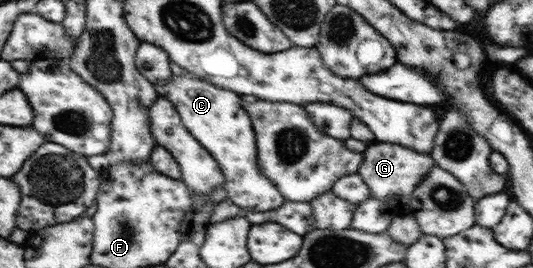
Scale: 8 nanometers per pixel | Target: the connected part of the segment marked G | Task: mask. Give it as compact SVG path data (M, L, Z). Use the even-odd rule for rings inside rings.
M377 142L377 145L367 147L367 151L363 155L365 157L359 167L359 175L369 185L371 197L379 200L387 200L389 195L407 197L409 193L413 193L415 187L419 185L419 181L422 181L431 167L437 166L431 155L417 153L411 148L407 149L407 147L399 147L399 145L391 145L391 143Z

